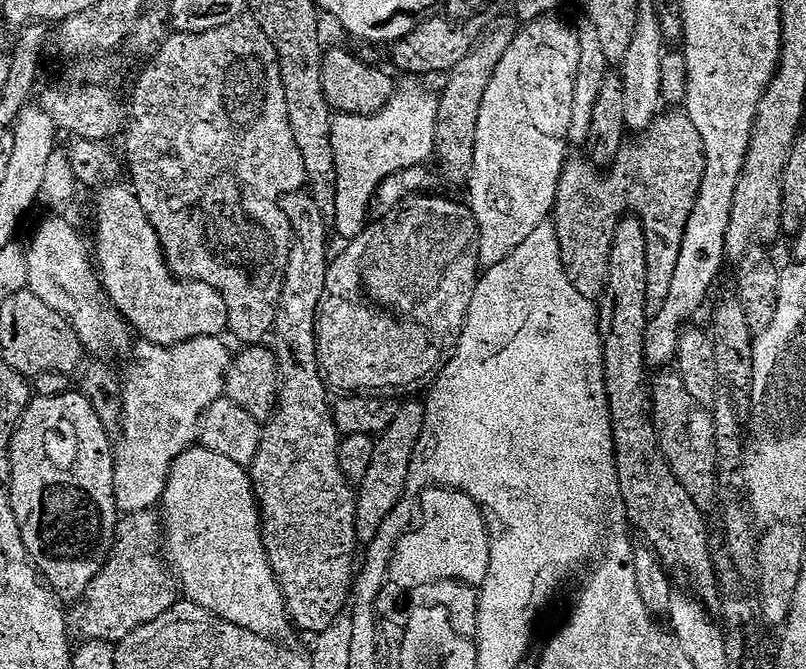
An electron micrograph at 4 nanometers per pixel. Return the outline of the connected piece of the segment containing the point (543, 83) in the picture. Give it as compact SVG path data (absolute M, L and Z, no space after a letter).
M551 14L525 23L512 41L504 57L498 62L488 83L486 98L482 98L482 110L478 120L476 149L472 163L472 175L466 191L472 195L472 216L478 229L478 248L484 266L502 262L524 243L529 234L553 215L556 207L556 187L569 159L568 135L574 129L571 107L574 103L575 76L578 74L581 33L575 32L559 15Z

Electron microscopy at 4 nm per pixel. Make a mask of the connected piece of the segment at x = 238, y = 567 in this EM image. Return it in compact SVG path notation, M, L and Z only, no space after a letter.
M196 446L173 462L163 488L162 525L166 533L166 556L168 552L166 564L178 581L183 595L188 595L187 599L195 607L205 608L215 616L229 620L231 624L241 624L243 628L253 630L278 627L280 619L283 621L286 616L284 595L280 593L280 583L268 565L262 532L258 527L252 477L245 465L230 462L230 458L222 458L222 454L214 454L208 448Z

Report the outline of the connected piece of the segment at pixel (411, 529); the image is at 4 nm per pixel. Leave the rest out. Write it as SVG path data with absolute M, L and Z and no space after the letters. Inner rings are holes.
M428 486L420 500L420 516L403 509L400 521L392 524L386 547L392 555L389 577L396 576L400 588L415 590L425 582L458 580L469 586L479 585L488 576L492 540L480 505L466 493L453 488Z

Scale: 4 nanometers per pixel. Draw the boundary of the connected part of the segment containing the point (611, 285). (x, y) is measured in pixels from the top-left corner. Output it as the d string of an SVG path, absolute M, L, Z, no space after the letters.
M624 218L619 221L616 230L616 237L611 244L611 255L608 258L608 270L606 273L606 280L608 285L604 288L604 301L598 304L598 327L600 329L600 338L604 346L604 385L608 391L608 409L610 410L610 418L612 419L612 441L614 442L614 450L616 451L616 476L620 479L620 494L624 497L625 509L630 510L631 515L637 516L640 519L640 528L645 532L647 543L656 549L657 554L663 561L665 569L676 572L692 572L692 580L696 583L695 595L702 601L704 607L708 610L719 609L722 604L722 597L720 594L720 586L716 583L716 562L714 559L714 548L708 545L708 525L709 521L706 519L705 514L701 512L700 507L696 504L694 498L686 494L686 490L679 484L678 478L674 474L674 470L666 462L666 458L660 449L660 437L656 430L656 425L652 423L650 415L650 376L648 380L648 371L650 365L644 354L644 346L648 343L648 333L650 331L650 317L646 310L646 254L648 247L646 246L647 232L644 231L643 222L637 218Z

